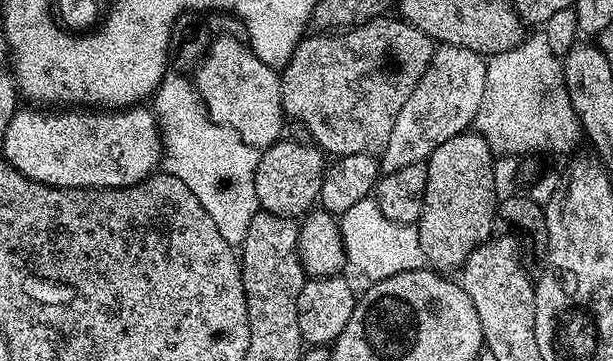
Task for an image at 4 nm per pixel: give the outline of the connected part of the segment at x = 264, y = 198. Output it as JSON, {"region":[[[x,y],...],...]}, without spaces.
{"region":[[[281,138],[259,155],[254,181],[261,211],[302,218],[318,204],[322,175],[326,173],[328,160],[321,148],[305,143]]]}

